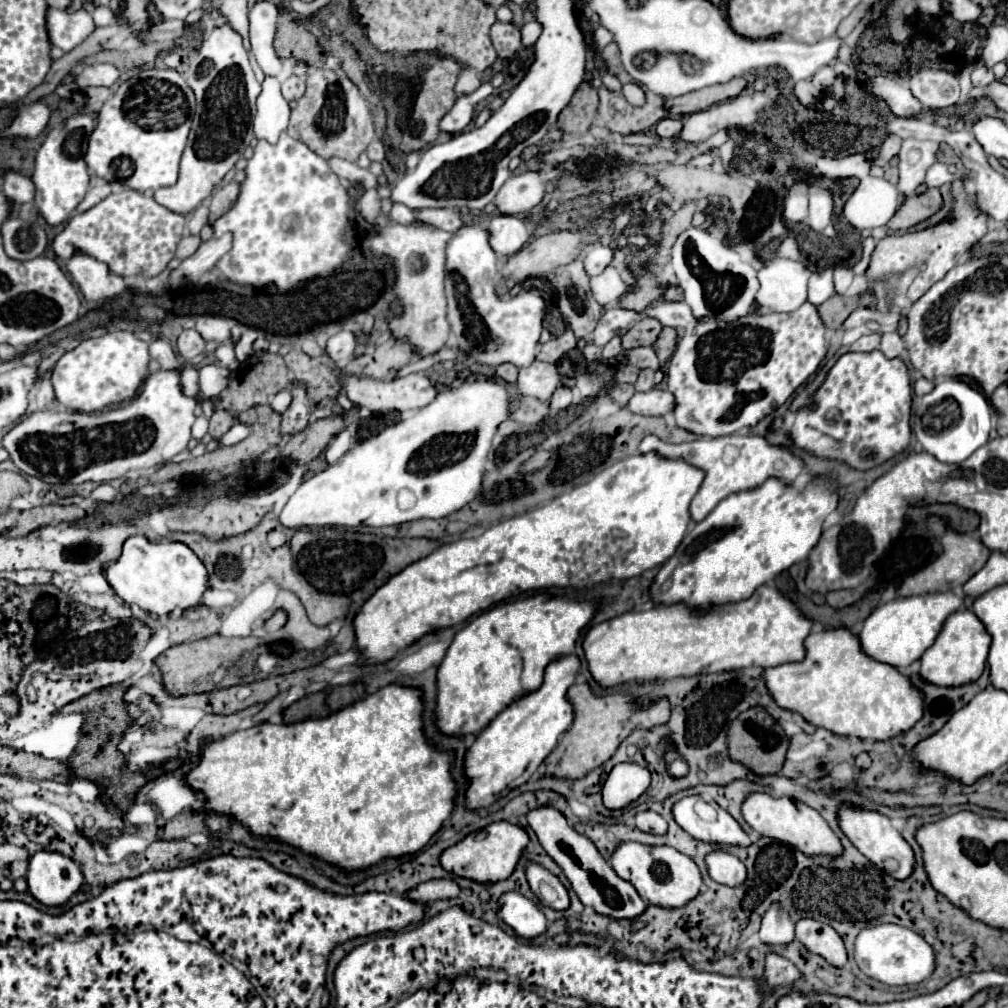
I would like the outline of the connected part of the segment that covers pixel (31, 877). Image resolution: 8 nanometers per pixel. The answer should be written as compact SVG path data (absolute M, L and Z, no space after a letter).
M39 850L29 860L27 884L41 904L63 906L83 886L83 874L71 858Z

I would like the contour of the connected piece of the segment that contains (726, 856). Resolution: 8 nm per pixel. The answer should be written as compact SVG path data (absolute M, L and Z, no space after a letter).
M725 850L711 852L705 862L709 868L709 876L719 884L739 886L747 878L747 868L743 866L743 862Z

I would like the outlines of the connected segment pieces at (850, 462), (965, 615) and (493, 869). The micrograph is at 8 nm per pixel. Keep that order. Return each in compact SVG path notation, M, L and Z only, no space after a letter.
M881 350L871 352L845 352L827 372L825 382L813 394L813 406L807 404L797 410L795 422L785 430L785 436L795 448L807 450L817 458L837 460L855 470L871 470L881 466L895 454L903 452L911 440L911 378L901 358L887 358Z
M959 610L947 618L939 638L933 646L921 656L921 678L925 682L935 682L935 686L963 686L967 682L975 682L985 668L989 654L991 636L983 628L981 620L971 610Z
M495 822L495 824L489 824L483 834L469 834L455 846L447 848L441 854L441 866L455 876L469 878L481 884L507 880L513 874L523 850L527 848L527 842L529 842L529 834L519 824Z

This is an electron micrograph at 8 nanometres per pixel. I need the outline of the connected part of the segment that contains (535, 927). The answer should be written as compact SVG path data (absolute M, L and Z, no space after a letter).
M507 892L499 898L499 918L521 938L537 938L547 930L545 914L523 894Z

